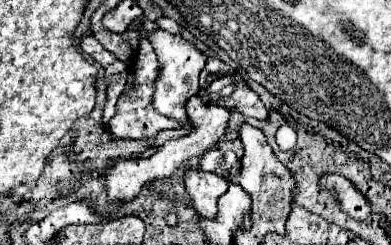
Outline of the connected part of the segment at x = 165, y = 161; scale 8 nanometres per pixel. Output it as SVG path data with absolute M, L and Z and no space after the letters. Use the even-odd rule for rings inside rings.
M192 97L186 105L188 109L188 117L190 121L194 123L194 129L182 137L182 139L172 139L172 141L166 141L160 149L156 149L154 155L150 155L148 159L146 157L138 157L138 159L128 159L128 161L116 161L114 165L108 167L106 171L106 191L108 191L108 199L116 201L116 203L124 203L124 201L130 201L132 197L136 197L142 189L144 183L148 181L154 181L154 179L164 179L164 177L170 177L176 169L196 161L200 155L204 155L204 151L212 149L216 145L216 141L224 135L224 129L226 129L226 123L230 119L230 113L228 109L224 107L212 107L212 105L204 105L200 101L200 97Z

